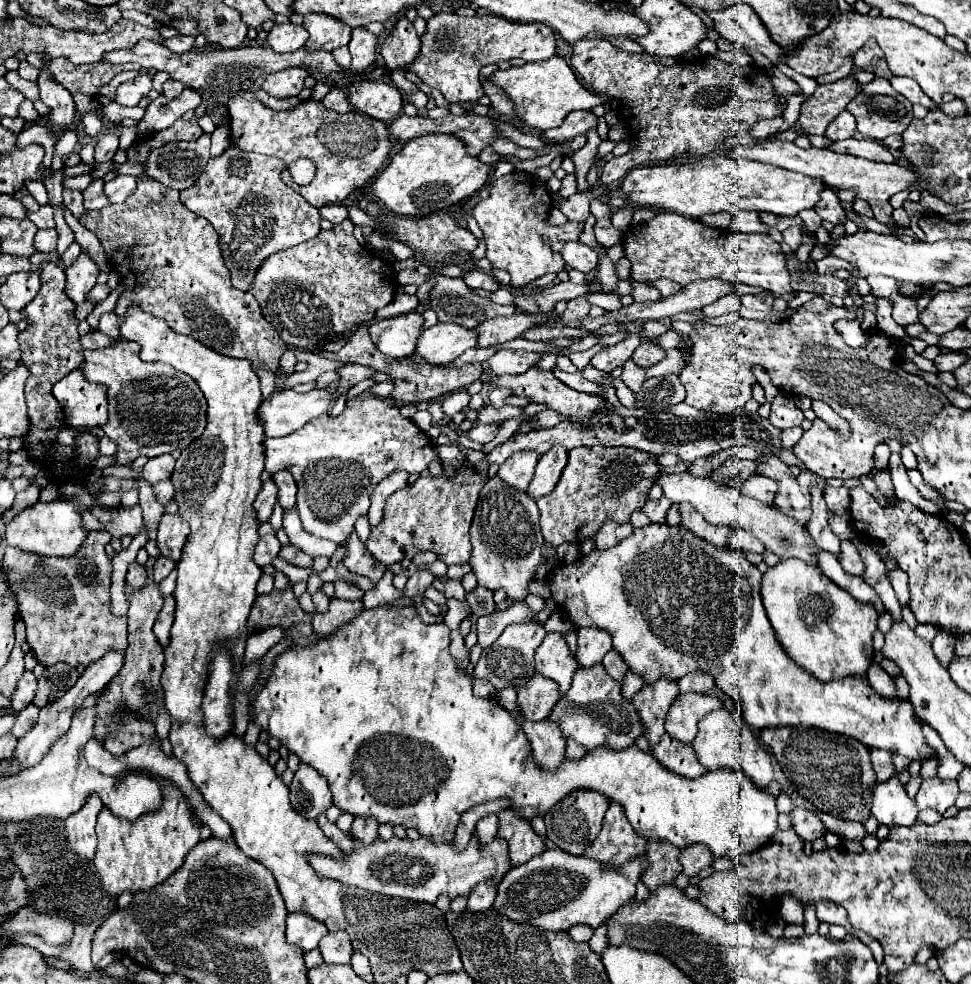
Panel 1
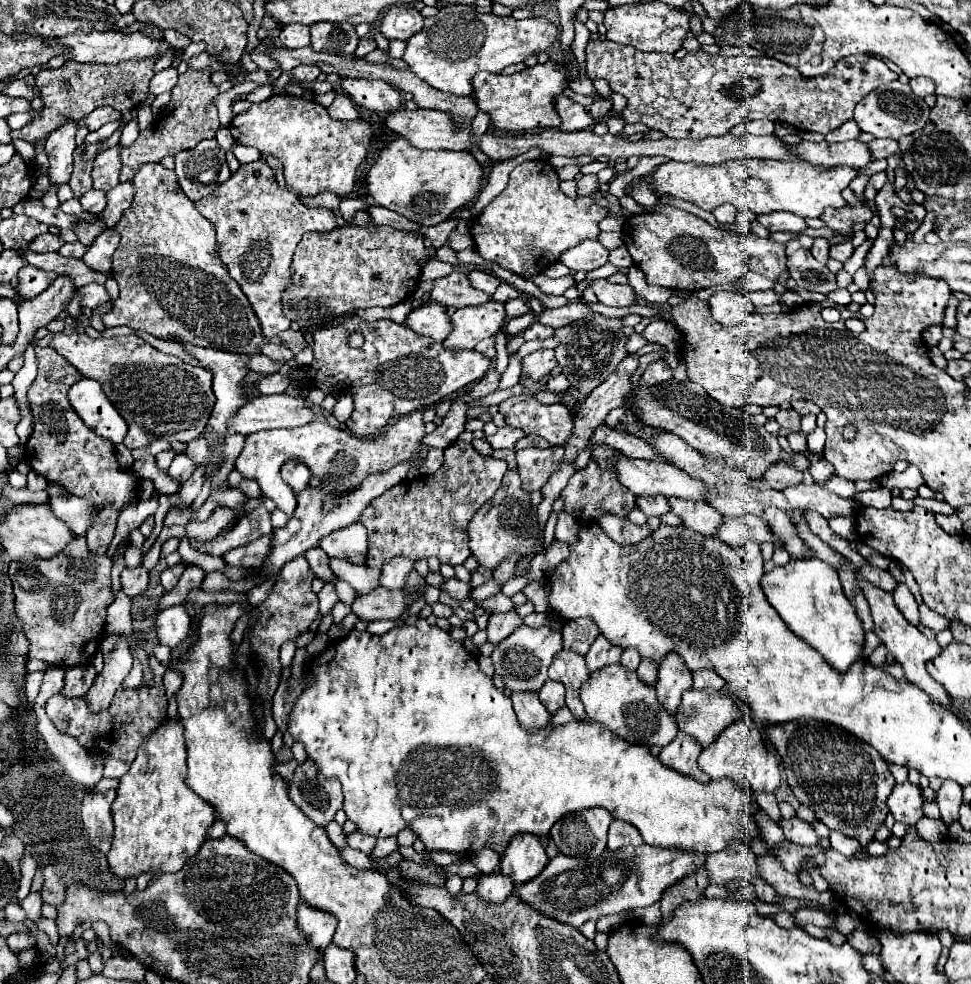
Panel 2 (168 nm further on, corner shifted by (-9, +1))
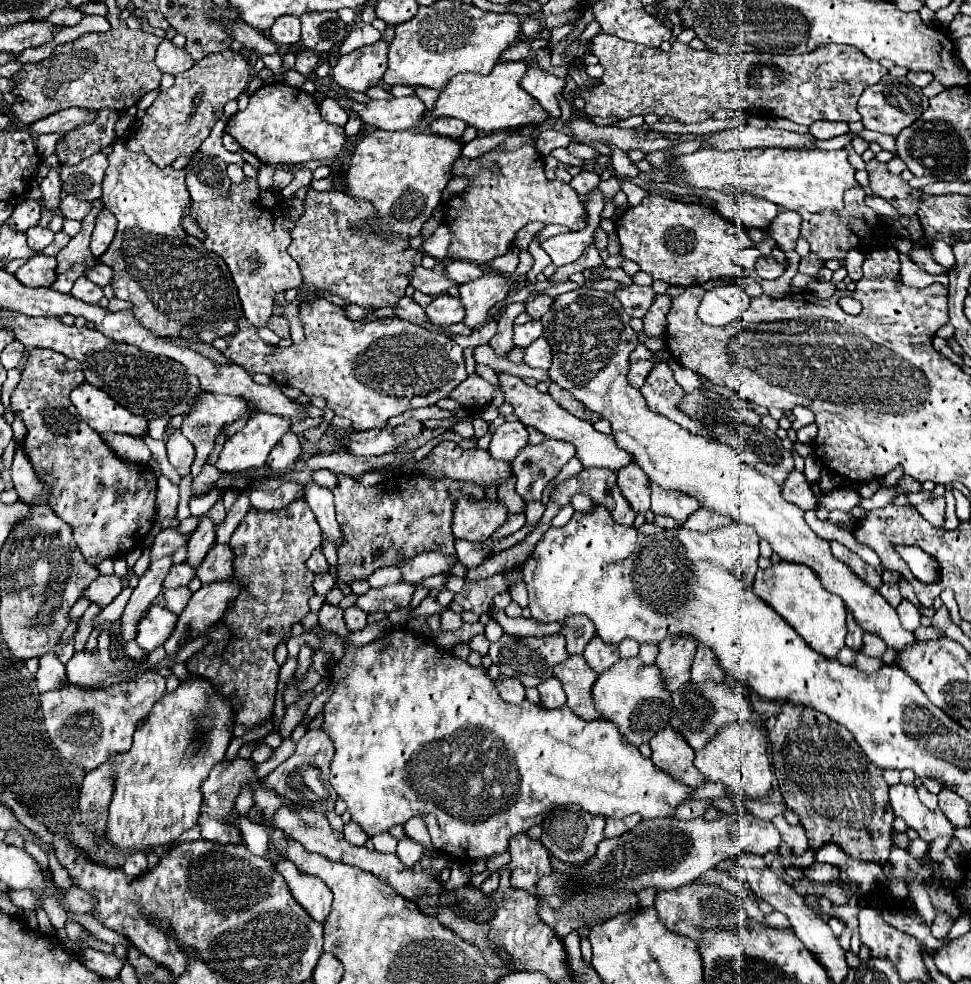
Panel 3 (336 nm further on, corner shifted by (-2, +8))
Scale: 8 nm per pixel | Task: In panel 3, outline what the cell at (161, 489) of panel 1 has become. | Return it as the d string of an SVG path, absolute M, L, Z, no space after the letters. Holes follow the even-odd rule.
M200 392L196 396L196 402L192 404L190 412L184 416L184 424L180 428L180 432L194 444L196 448L196 460L192 464L192 474L198 476L202 466L208 460L208 454L214 448L214 438L218 432L224 430L224 426L232 424L236 418L240 418L244 412L250 412L248 404L244 404L244 400L234 398L234 396L224 396L224 394L212 394L212 392Z

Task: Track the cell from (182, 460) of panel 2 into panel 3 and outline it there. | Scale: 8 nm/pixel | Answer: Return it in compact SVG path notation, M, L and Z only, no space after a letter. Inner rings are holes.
M176 430L168 438L166 448L168 448L168 460L170 460L170 464L178 470L180 476L186 476L190 472L190 466L192 466L194 458L196 458L192 442L188 438L184 438L180 430Z

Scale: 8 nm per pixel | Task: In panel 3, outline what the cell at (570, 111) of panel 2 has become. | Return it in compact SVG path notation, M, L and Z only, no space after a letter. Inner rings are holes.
M528 66L520 86L532 96L536 98L542 108L552 116L552 118L560 118L560 106L556 102L556 92L562 92L564 88L564 80L552 76L550 72L538 68L538 66Z

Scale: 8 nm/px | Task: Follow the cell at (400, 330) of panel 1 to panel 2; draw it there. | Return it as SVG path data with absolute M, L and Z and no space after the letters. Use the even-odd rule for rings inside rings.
M427 303L415 311L411 311L403 323L411 331L423 337L431 337L433 341L443 341L451 331L451 321L445 313L445 307L437 303Z

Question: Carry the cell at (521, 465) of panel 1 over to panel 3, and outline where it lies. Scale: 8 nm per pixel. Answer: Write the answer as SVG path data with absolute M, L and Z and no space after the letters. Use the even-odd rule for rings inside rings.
M544 440L538 446L520 450L512 466L516 468L516 492L524 502L540 500L544 486L576 454L576 448L564 440Z

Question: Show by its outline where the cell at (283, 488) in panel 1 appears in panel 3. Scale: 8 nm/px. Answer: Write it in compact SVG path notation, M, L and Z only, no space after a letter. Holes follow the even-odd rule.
M286 432L280 442L272 448L270 456L268 456L268 468L276 470L276 472L284 472L288 470L296 458L300 454L300 440L296 434L292 432Z

